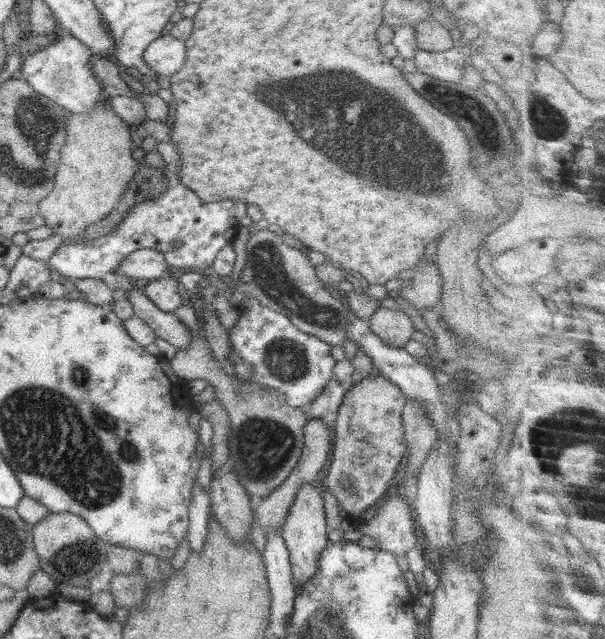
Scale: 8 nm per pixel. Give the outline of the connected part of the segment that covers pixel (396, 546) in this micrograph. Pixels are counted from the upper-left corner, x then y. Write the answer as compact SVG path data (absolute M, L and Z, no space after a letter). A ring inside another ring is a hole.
M402 491L390 495L385 503L377 505L376 513L368 521L368 525L361 527L363 536L368 535L376 539L378 549L391 552L396 557L404 557L408 550L419 547L418 538L414 535L414 512L411 506Z

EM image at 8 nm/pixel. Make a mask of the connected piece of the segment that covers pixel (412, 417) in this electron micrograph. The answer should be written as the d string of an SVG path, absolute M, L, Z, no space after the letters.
M407 400L401 412L409 461L404 477L418 476L422 463L439 439L439 432L427 417L425 408L412 400Z

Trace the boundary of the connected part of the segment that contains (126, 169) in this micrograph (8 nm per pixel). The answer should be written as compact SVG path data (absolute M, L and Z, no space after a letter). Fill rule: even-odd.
M104 102L84 114L68 114L66 144L60 152L54 188L39 202L45 224L71 239L74 244L84 241L85 228L110 214L125 195L130 182L138 173L139 164L132 157L133 145L129 125L121 120Z

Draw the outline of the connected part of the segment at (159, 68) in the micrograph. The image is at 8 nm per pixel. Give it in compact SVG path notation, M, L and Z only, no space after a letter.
M169 34L153 40L143 52L143 61L152 70L163 75L178 72L186 59L185 41Z

